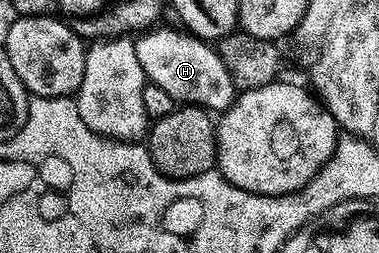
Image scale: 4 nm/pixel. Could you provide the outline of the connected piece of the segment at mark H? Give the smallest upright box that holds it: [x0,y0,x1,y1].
[133,28,237,111]

